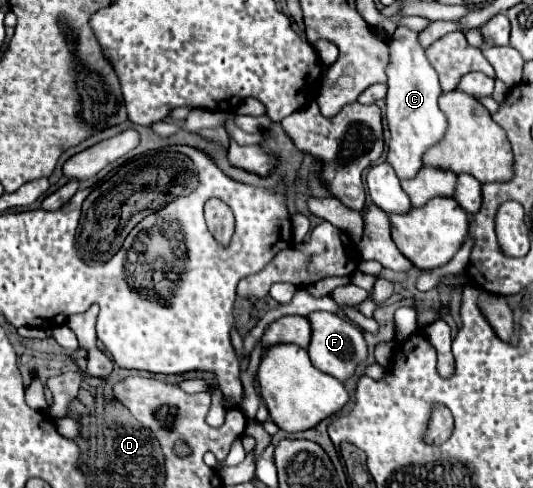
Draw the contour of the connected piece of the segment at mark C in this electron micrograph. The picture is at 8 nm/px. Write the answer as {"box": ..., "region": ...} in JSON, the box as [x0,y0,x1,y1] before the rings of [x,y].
{"box":[385,25,447,179],"region":[[[399,25],[389,41],[389,65],[387,73],[387,99],[385,99],[385,117],[391,133],[387,161],[395,169],[399,179],[411,179],[423,167],[421,157],[423,153],[435,145],[443,131],[447,129],[447,119],[437,107],[437,99],[443,93],[439,85],[437,71],[427,61],[425,49],[419,45],[417,31]]]}

